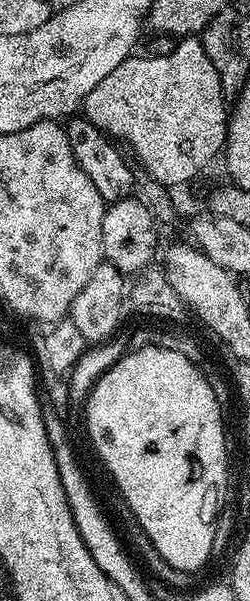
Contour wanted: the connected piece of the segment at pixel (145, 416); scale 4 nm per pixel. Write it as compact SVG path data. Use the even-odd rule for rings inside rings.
M141 345L136 349L130 350L114 367L107 369L89 392L88 399L83 404L85 423L89 426L89 439L93 442L98 457L105 462L106 469L113 474L113 479L117 482L117 487L121 490L121 495L125 498L130 513L133 514L130 516L146 531L146 535L153 542L155 549L175 569L195 573L208 561L209 554L213 551L213 538L217 535L217 514L221 511L221 494L224 493L225 486L229 483L229 459L225 456L225 427L221 424L223 412L219 407L219 401L211 391L211 386L207 383L207 377L201 372L200 366L188 360L183 353L154 346Z

